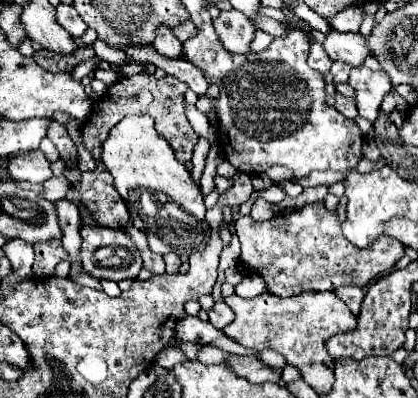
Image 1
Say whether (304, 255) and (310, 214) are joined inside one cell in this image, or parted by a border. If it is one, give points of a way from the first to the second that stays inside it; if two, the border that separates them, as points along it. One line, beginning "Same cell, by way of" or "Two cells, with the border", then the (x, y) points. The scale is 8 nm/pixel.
Same cell, by way of (303, 234)

